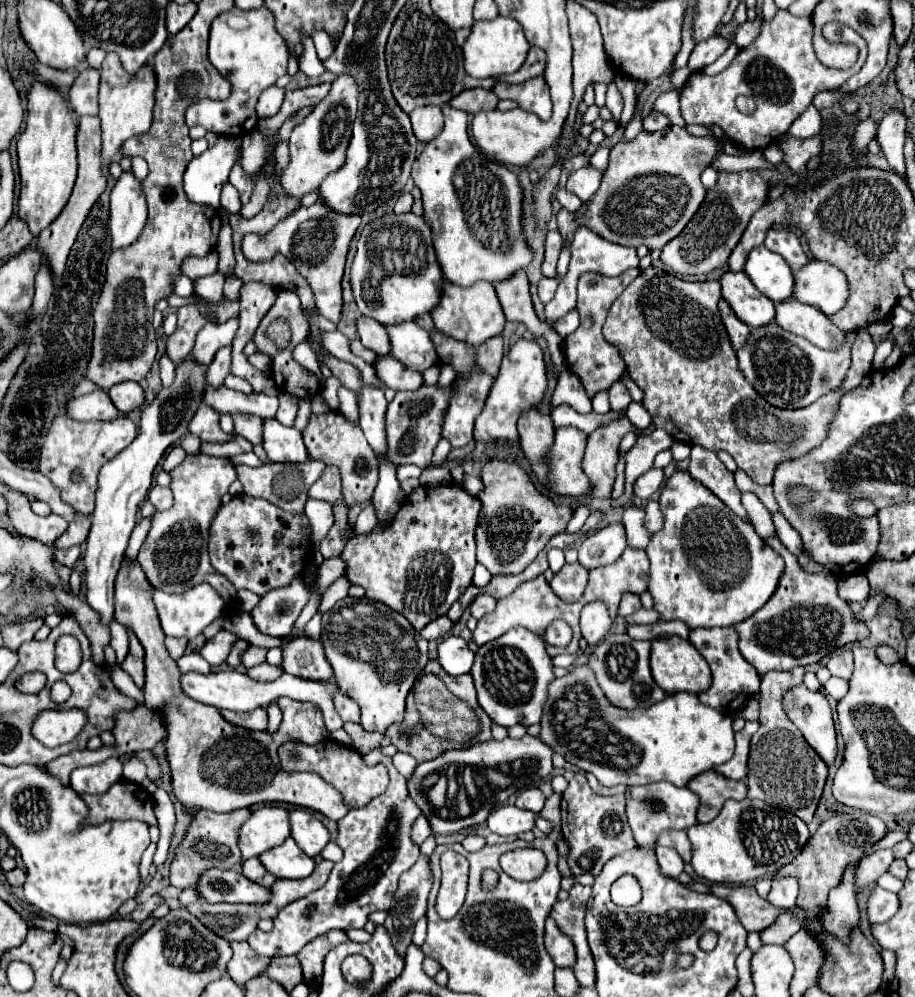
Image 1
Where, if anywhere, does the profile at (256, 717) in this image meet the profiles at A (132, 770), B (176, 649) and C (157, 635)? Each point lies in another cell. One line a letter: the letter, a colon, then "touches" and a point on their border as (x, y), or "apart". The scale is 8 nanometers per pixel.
A: apart
B: apart
C: touches (239, 726)

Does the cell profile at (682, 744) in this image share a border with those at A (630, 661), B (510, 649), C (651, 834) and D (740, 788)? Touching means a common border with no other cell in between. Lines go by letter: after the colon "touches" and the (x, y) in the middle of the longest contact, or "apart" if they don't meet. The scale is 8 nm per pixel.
A: touches (611, 702)
B: touches (545, 700)
C: touches (658, 781)
D: touches (699, 774)

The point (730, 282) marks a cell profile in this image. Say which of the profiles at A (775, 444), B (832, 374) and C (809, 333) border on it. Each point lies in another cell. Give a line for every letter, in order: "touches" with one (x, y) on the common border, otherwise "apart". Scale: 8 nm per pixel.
A: touches (720, 288)
B: touches (764, 325)
C: touches (775, 312)

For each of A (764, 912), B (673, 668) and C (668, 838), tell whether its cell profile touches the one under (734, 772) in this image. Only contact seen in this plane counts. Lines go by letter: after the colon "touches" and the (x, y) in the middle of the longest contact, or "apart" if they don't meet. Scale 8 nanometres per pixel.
A: apart
B: apart
C: apart

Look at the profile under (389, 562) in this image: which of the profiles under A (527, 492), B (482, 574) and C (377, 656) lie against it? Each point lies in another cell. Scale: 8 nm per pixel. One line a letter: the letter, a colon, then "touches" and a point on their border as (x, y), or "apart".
A: touches (475, 529)
B: touches (473, 573)
C: touches (395, 611)

